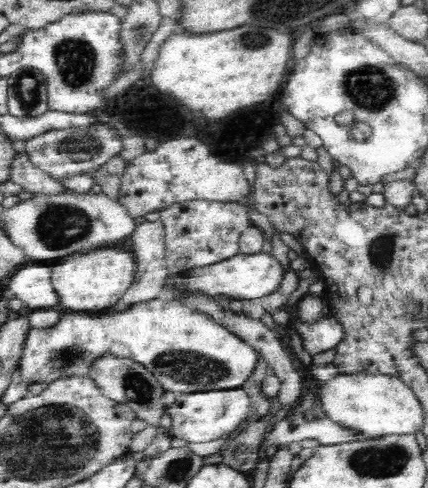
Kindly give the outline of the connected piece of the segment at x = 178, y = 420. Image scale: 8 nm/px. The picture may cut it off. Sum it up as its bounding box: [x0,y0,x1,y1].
[166,388,251,442]

